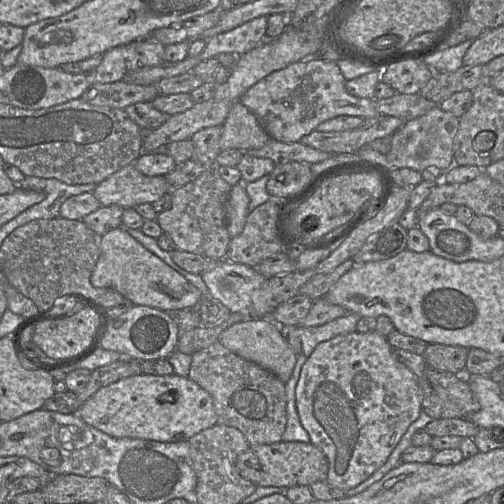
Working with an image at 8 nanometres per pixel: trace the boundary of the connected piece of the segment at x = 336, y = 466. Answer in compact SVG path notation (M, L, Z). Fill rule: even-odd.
M375 331L338 335L319 343L307 357L296 384L296 407L310 442L328 459L327 482L349 490L370 477L388 457L422 411L421 389L415 374L399 362L387 338Z

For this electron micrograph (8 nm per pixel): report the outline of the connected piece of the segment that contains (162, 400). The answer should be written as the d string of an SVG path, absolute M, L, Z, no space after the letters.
M139 374L100 388L77 410L88 425L113 438L138 438L158 442L188 441L218 423L207 391L189 377Z

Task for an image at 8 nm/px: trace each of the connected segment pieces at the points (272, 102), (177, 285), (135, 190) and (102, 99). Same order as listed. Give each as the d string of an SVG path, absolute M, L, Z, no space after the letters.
M314 56L274 71L251 86L238 99L258 119L271 139L290 143L298 142L316 127L337 116L376 118L374 101L349 94L337 62Z
M120 227L101 236L100 256L90 276L90 282L97 288L116 290L125 301L133 305L149 306L165 312L191 309L202 298L199 289Z
M132 163L98 183L93 194L101 206L118 205L124 209L143 203L152 204L168 192L170 192L170 186L165 176L146 176L139 172Z
M120 80L92 84L80 98L93 105L124 109L138 102L151 102L158 95L154 85L136 85Z

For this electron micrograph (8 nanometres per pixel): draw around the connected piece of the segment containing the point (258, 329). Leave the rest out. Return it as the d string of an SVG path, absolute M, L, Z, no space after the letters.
M270 318L235 323L222 332L219 342L236 355L273 373L285 384L290 379L297 361L297 354L282 337L280 327Z

